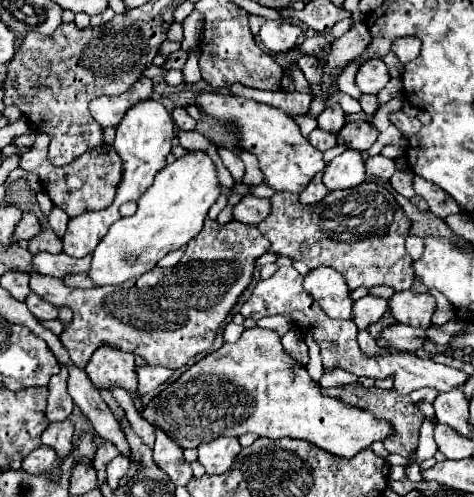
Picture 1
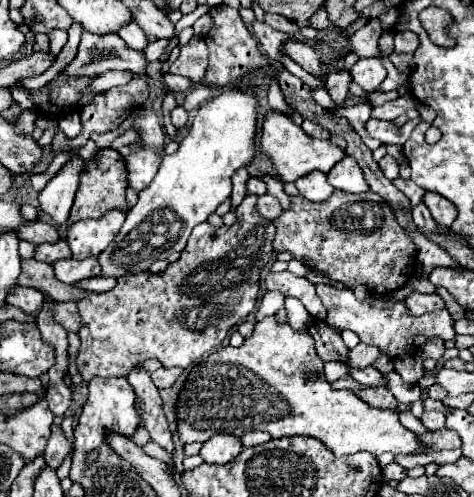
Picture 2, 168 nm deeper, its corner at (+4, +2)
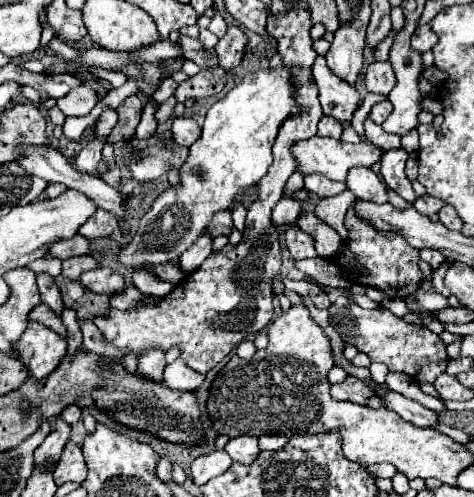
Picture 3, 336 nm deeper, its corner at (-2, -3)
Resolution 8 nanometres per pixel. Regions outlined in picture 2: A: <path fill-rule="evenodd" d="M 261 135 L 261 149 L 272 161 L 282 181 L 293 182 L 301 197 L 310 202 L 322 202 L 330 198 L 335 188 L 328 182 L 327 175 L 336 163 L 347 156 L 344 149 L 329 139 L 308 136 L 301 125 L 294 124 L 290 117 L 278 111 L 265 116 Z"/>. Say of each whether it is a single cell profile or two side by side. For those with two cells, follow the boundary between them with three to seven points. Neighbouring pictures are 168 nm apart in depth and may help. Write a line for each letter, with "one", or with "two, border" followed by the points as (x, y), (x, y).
A: two, border (326, 175), (322, 171), (315, 170), (306, 173), (302, 177), (298, 177), (293, 182)

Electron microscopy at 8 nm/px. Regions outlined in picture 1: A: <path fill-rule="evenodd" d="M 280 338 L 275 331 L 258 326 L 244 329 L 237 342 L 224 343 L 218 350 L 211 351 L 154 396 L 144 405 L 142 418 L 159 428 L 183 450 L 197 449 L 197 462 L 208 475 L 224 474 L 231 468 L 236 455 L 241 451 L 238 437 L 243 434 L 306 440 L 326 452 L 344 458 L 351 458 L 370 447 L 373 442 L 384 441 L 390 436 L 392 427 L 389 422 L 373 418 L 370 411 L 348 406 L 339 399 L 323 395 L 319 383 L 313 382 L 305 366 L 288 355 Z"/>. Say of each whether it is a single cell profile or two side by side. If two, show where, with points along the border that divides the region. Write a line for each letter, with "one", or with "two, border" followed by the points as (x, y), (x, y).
A: two, border (237, 437), (219, 436), (202, 442), (196, 448)

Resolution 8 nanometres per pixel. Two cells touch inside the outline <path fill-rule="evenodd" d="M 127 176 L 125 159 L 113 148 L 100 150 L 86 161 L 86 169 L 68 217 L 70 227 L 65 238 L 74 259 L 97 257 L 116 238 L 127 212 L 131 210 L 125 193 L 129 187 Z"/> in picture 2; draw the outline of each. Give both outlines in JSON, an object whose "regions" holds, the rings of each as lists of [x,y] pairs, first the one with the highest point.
{"regions":[[[[113,148],[100,150],[91,160],[88,159],[85,172],[80,180],[79,190],[76,191],[76,197],[70,210],[69,224],[86,219],[98,219],[114,209],[127,214],[131,210],[125,193],[129,187],[127,176],[125,159]]],[[[114,209],[109,210],[104,217],[70,224],[65,239],[70,245],[73,258],[85,260],[102,254],[124,225],[126,215]]]]}

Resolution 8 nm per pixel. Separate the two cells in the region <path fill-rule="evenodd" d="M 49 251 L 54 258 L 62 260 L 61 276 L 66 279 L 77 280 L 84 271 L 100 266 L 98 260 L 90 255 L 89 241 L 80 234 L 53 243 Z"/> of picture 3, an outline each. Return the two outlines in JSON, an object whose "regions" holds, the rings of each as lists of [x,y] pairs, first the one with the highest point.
{"regions":[[[[74,235],[71,239],[61,239],[57,243],[53,243],[49,248],[50,253],[54,258],[60,260],[68,259],[69,257],[76,257],[86,255],[91,252],[89,241],[83,235]]],[[[80,255],[62,260],[61,276],[66,279],[77,280],[84,271],[99,267],[100,263],[92,255]]]]}

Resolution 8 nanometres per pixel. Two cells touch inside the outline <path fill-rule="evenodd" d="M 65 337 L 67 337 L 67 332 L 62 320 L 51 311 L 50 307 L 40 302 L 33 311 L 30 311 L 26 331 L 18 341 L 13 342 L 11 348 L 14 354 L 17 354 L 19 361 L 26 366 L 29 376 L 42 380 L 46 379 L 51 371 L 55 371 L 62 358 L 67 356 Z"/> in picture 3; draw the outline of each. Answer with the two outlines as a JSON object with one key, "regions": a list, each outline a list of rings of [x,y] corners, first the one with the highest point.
{"regions":[[[[40,302],[38,306],[33,308],[33,311],[30,311],[29,321],[41,323],[42,326],[55,331],[62,338],[67,337],[66,327],[62,320],[45,303]]],[[[29,321],[26,331],[11,346],[19,361],[26,366],[29,376],[42,380],[55,371],[66,354],[67,343],[55,331],[41,323]]]]}

